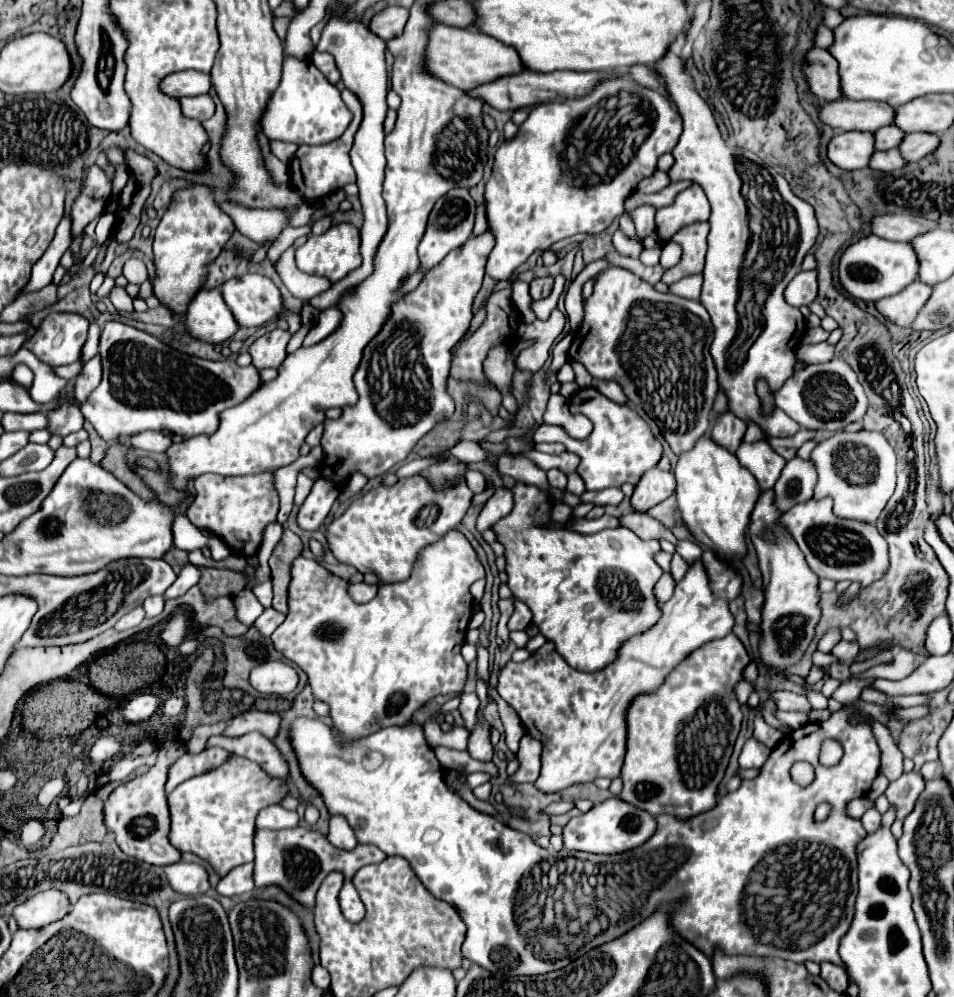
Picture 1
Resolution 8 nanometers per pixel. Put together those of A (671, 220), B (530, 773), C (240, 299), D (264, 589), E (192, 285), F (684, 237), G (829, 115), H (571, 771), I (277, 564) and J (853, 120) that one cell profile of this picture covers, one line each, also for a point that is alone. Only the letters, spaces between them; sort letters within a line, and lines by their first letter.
A
B
C
D
E
F
G J
H
I

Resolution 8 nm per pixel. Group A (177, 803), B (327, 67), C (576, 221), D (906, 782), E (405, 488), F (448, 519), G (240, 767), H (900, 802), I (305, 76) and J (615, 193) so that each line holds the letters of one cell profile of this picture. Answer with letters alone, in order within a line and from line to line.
A G
B
C J
D H
E F
I

